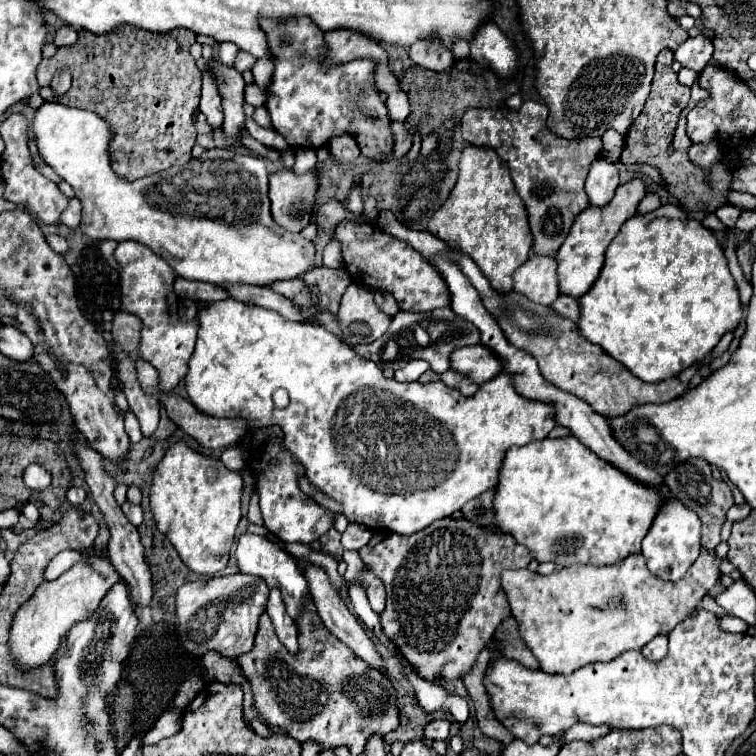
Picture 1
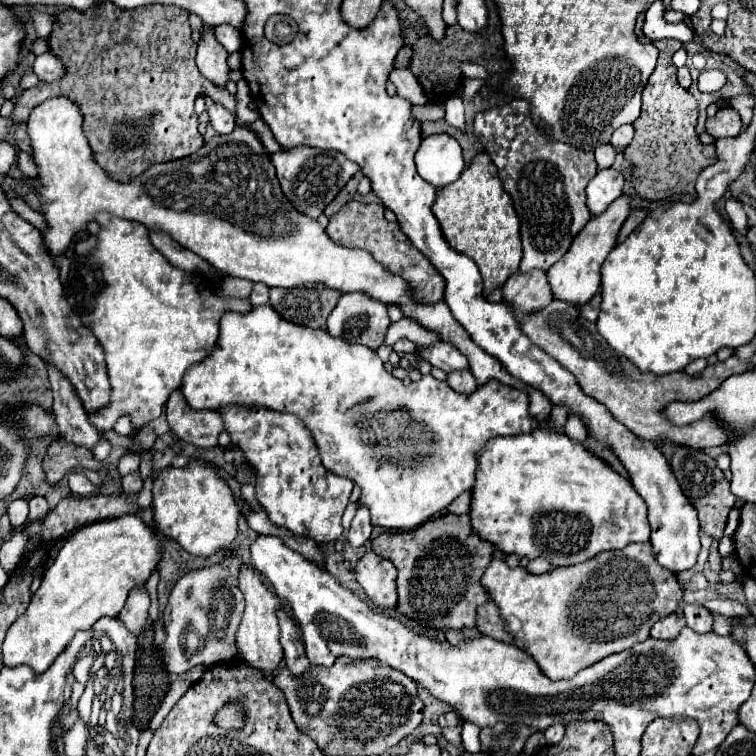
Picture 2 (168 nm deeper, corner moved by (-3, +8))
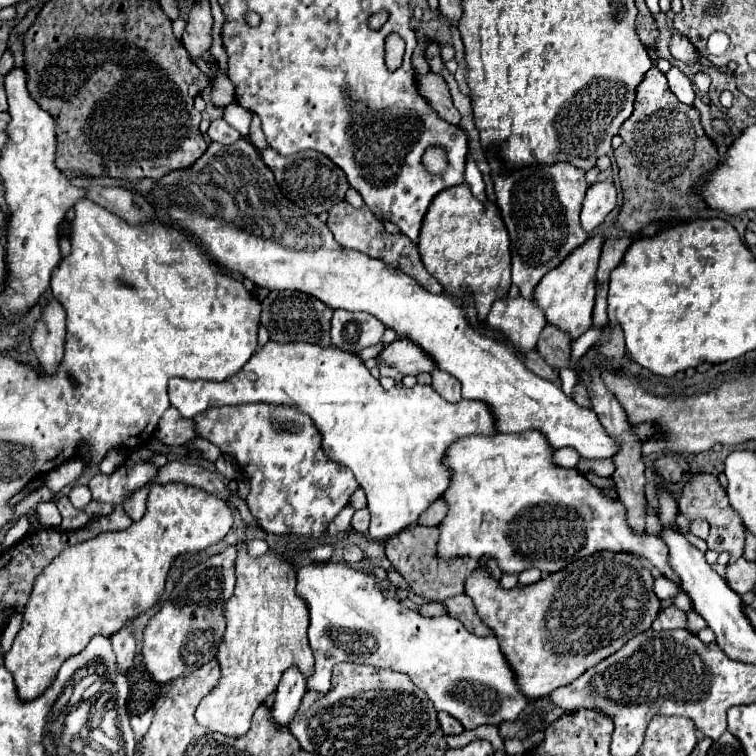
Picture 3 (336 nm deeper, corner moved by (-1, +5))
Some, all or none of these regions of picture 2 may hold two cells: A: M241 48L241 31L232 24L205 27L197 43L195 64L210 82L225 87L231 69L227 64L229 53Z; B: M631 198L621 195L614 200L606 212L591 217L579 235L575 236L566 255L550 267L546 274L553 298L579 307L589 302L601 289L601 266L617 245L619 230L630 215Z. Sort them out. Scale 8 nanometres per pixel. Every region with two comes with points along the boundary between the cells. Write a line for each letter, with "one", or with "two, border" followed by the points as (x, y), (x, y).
A: two, border (213, 27), (214, 37), (229, 52)
B: one

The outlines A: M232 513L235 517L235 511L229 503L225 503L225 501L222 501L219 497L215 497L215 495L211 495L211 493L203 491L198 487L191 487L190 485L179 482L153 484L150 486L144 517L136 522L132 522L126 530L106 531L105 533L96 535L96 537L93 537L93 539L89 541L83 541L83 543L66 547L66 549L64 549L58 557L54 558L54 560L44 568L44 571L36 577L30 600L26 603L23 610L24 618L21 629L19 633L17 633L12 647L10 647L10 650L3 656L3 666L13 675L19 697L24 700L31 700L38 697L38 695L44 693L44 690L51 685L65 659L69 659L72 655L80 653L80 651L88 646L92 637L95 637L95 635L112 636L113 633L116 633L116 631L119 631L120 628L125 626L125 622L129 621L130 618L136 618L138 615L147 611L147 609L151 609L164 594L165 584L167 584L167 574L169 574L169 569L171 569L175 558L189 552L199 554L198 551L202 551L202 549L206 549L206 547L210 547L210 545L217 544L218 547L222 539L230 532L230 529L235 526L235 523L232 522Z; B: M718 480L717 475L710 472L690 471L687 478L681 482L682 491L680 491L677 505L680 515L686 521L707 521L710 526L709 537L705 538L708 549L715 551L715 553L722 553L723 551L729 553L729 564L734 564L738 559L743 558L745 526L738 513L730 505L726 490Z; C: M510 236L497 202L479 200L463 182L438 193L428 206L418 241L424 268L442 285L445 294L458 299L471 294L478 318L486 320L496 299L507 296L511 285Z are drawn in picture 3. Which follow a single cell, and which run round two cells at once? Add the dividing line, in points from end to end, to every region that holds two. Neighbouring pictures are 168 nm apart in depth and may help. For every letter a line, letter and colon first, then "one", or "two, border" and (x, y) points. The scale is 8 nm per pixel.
A: one
B: one
C: one

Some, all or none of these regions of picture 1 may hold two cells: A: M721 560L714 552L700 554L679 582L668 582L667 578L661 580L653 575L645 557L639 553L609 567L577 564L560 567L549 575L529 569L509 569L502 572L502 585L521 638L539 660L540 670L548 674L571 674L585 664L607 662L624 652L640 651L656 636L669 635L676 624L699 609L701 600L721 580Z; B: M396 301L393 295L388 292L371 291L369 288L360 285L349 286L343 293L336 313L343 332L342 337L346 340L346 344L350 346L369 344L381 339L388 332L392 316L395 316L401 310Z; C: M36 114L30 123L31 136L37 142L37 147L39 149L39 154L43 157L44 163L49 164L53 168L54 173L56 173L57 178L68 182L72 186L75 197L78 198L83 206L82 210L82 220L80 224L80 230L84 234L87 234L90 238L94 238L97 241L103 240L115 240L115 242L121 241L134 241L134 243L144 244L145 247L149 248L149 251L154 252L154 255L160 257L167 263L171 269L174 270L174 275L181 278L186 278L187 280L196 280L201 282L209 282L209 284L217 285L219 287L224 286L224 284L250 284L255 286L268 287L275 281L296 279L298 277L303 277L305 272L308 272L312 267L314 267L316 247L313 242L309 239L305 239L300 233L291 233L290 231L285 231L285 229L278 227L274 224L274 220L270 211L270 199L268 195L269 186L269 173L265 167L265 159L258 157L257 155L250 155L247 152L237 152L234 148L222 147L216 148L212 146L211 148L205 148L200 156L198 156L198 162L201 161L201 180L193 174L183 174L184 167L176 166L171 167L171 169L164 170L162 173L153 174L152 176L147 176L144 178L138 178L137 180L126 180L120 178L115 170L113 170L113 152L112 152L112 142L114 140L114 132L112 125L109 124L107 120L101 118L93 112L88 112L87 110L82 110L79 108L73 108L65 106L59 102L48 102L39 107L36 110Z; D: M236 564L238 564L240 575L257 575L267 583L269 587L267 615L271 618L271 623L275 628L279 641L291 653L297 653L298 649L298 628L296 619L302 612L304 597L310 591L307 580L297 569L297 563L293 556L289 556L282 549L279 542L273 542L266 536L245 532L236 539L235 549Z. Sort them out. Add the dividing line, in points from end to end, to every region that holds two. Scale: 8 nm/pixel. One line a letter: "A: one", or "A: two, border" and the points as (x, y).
A: one
B: two, border (374, 291), (372, 295), (374, 303), (391, 317)
C: one
D: two, border (269, 588), (276, 586), (280, 590), (286, 612), (295, 621)

